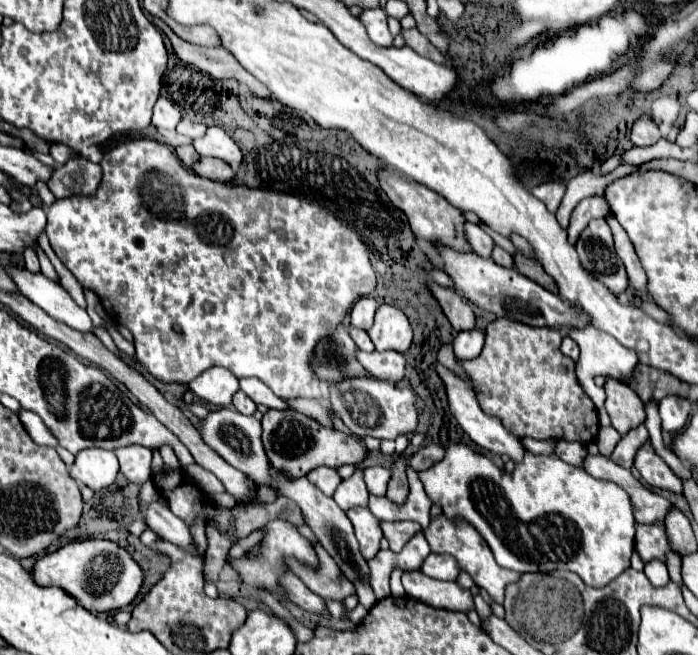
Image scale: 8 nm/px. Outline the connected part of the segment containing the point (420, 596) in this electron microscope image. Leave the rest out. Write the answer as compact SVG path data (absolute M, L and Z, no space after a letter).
M406 571L402 573L402 585L406 589L406 595L432 607L450 611L468 611L474 607L470 591L458 587L454 581L438 581L426 577L420 571Z

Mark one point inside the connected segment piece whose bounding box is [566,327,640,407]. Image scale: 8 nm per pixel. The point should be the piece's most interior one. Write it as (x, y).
(599, 354)

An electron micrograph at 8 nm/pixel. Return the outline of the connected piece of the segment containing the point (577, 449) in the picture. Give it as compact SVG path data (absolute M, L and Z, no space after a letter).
M560 440L556 443L556 455L562 461L566 461L570 465L576 465L576 467L583 467L583 460L587 453L586 446L579 442Z

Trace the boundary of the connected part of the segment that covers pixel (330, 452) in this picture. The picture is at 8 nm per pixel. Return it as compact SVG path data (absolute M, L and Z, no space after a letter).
M270 409L262 417L262 443L270 461L270 473L274 477L284 475L286 479L298 479L316 467L342 467L346 463L358 465L366 457L366 447L360 439L354 439L342 431L320 427L314 419L300 411L276 411Z

